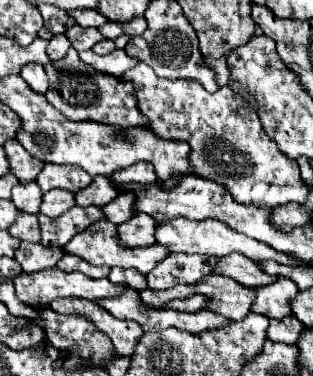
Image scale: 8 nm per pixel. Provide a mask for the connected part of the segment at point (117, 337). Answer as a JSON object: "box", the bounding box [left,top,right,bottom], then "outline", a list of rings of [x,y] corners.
{"box":[50,298,144,356],"outline":[[[58,298],[58,300],[52,300],[50,308],[58,314],[82,314],[90,318],[102,332],[110,336],[114,348],[118,348],[118,356],[132,356],[136,344],[144,334],[144,330],[138,324],[130,320],[114,318],[110,316],[110,312],[106,312],[96,302],[90,302],[90,300]]]}

